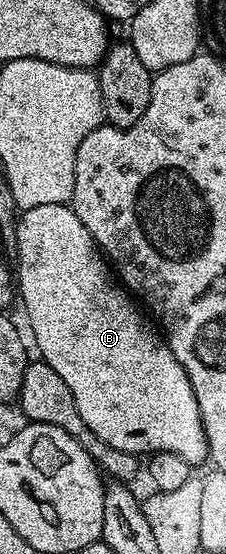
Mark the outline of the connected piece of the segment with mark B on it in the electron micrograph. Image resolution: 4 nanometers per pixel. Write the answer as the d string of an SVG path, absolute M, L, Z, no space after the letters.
M40 204L40 208L21 211L20 217L22 219L18 222L16 290L20 295L20 302L22 298L23 308L26 309L26 318L30 321L30 334L34 337L39 352L42 353L39 354L41 361L46 362L52 368L52 372L56 372L56 376L64 380L64 384L68 384L68 392L72 392L72 400L76 400L76 412L80 412L84 424L88 424L88 428L92 428L92 432L96 432L96 436L100 436L104 444L112 444L112 448L120 448L120 452L139 456L149 456L156 452L176 452L176 456L184 456L184 460L188 460L191 464L202 461L205 463L208 458L206 433L200 420L200 408L196 404L196 392L192 390L192 384L188 380L188 372L184 372L180 360L176 360L176 356L170 351L170 345L166 343L165 337L146 323L147 315L134 310L135 299L112 277L107 259L92 240L88 228L80 224L80 216L76 216L73 208L66 204Z

